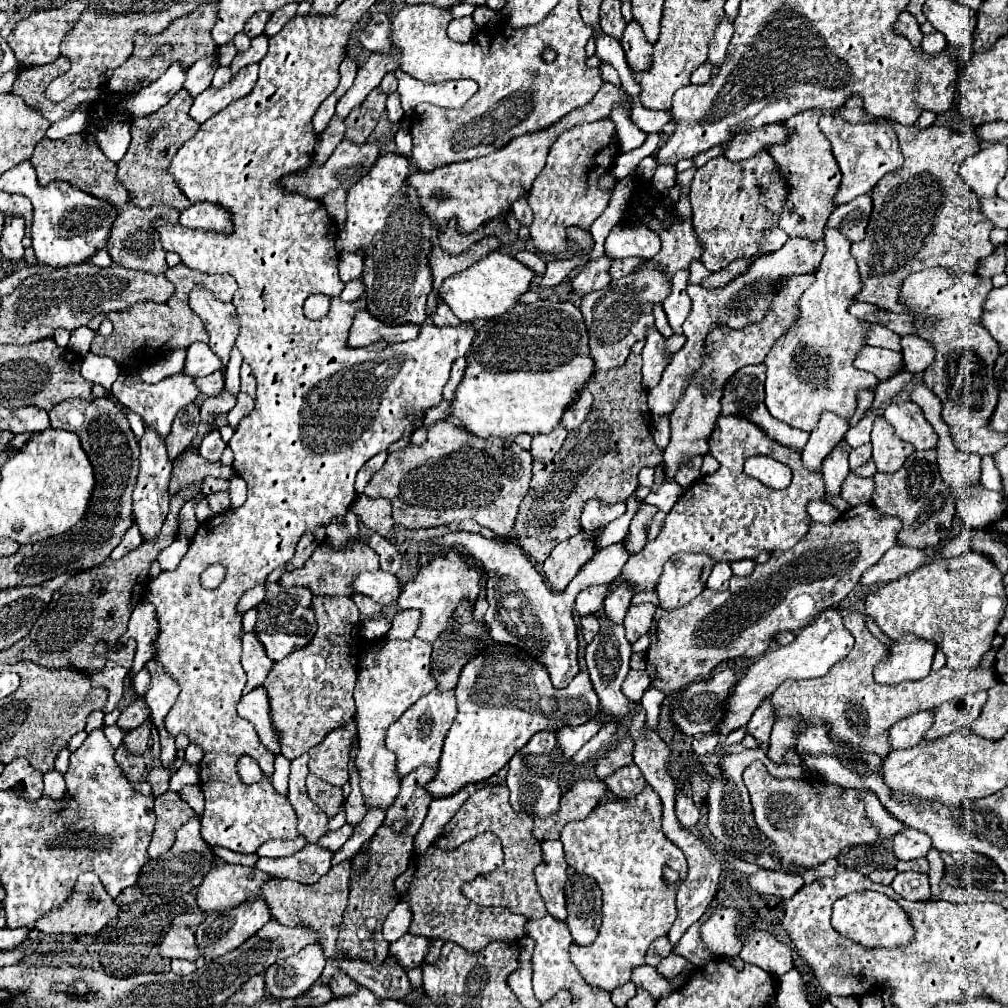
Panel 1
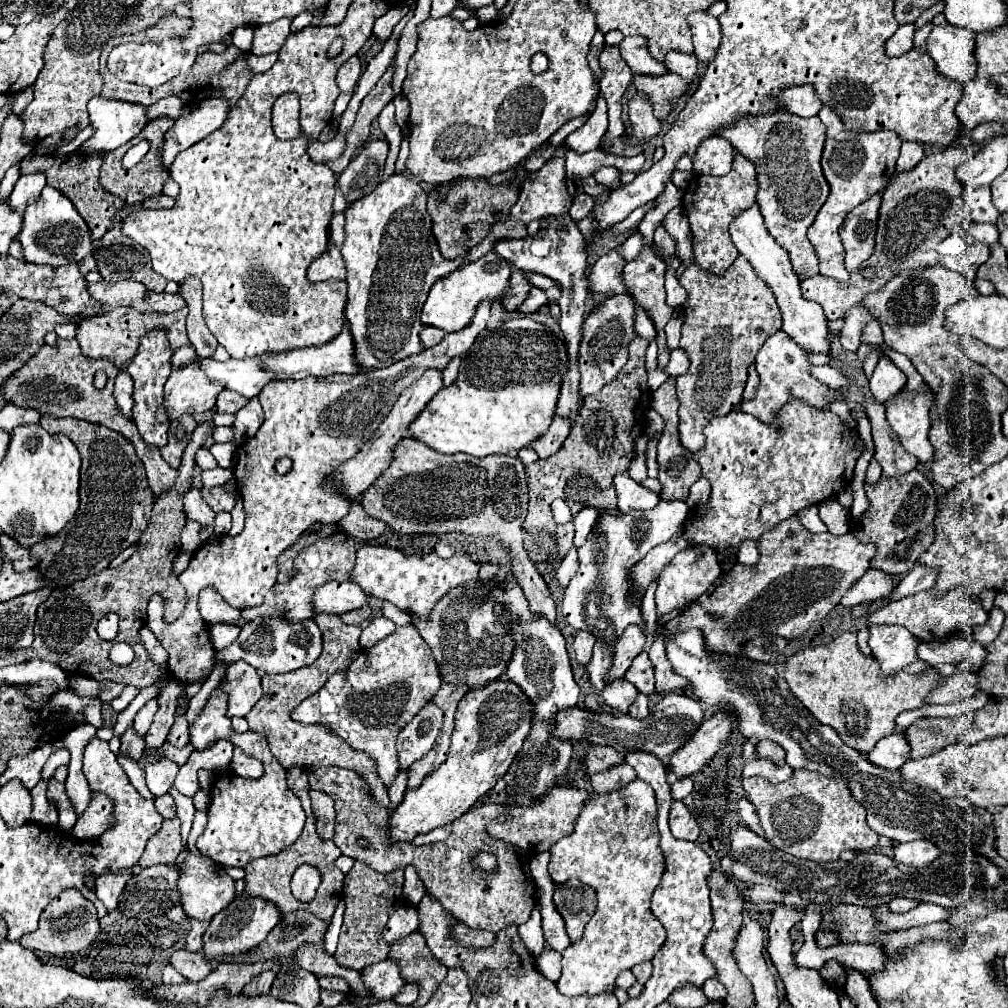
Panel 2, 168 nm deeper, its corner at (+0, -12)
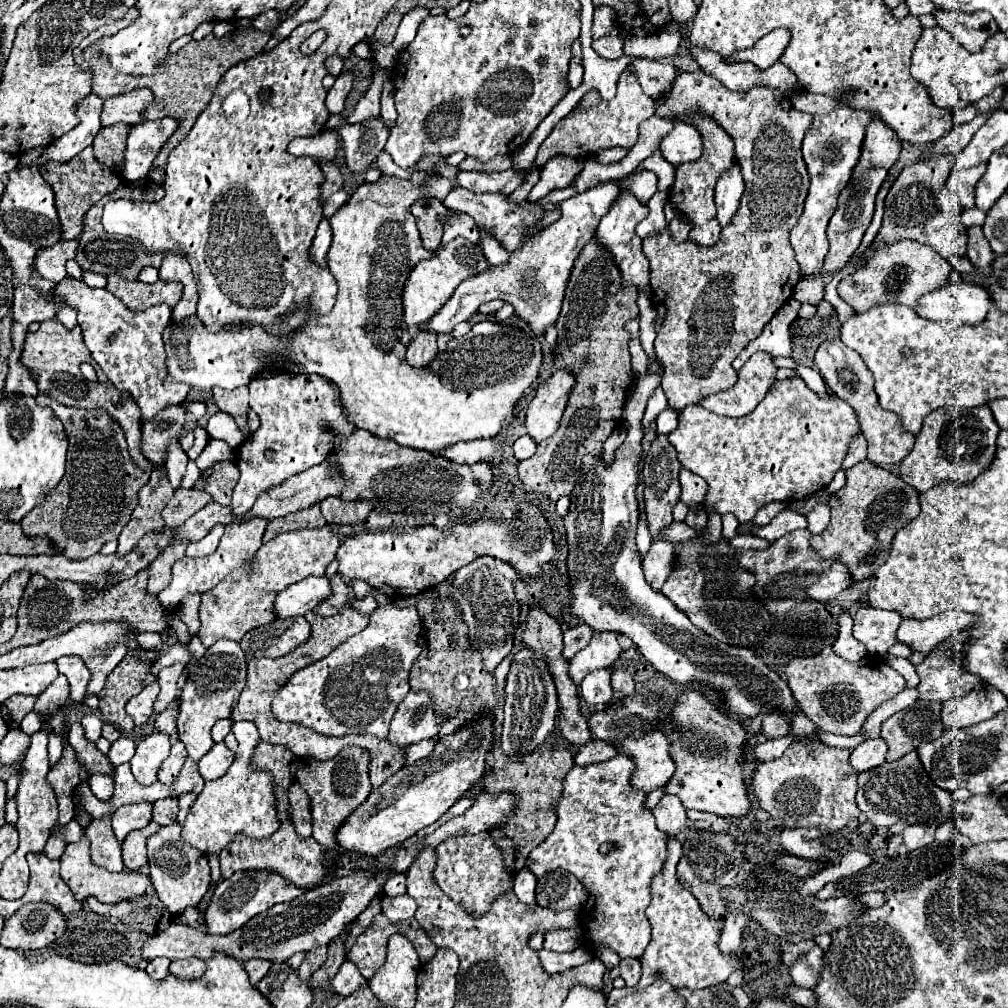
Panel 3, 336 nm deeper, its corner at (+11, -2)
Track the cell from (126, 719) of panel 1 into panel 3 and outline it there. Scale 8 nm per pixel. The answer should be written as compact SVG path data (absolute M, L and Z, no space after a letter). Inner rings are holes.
M152 683L152 685L144 687L136 697L132 697L132 699L128 701L126 711L128 711L128 715L134 719L136 725L142 725L142 723L146 723L146 721L150 719L150 715L152 715L152 705L154 705L154 699L158 697L158 691L160 691L158 683Z

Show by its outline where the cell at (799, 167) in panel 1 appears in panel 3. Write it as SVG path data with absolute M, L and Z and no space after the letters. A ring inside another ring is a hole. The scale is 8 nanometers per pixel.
M700 69L694 73L678 73L672 87L664 95L652 97L652 101L656 115L666 119L692 117L698 113L720 123L720 127L736 143L736 161L746 183L740 209L734 221L722 229L720 241L714 247L702 247L692 241L676 245L670 239L668 229L656 237L646 237L642 243L644 255L650 259L650 283L654 291L652 305L658 311L654 351L664 365L662 389L666 393L668 407L680 413L690 403L700 403L700 399L708 395L734 387L738 373L732 367L732 361L752 339L762 333L766 323L792 297L792 289L802 277L788 235L802 215L804 199L810 187L806 163L800 153L800 141L812 123L812 115L796 111L788 99L766 87L754 87L748 93L728 91L718 79L712 79Z

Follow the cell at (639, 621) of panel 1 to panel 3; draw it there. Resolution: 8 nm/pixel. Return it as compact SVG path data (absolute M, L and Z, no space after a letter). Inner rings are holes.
M604 631L604 633L594 633L590 645L582 649L574 659L570 659L570 679L574 683L580 683L584 675L596 669L606 669L612 667L622 653L622 647L618 643L618 633L616 631Z

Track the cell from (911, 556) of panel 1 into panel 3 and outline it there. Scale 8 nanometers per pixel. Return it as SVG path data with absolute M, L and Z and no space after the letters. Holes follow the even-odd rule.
M834 563L830 569L826 569L820 575L820 581L808 587L808 597L818 601L828 601L838 597L844 589L852 585L852 575L848 575L848 569L844 563Z

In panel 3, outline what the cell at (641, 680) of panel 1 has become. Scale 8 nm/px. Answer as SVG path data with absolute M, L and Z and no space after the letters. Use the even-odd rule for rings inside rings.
M598 669L584 677L580 683L580 693L588 705L606 705L612 701L612 671L610 669Z

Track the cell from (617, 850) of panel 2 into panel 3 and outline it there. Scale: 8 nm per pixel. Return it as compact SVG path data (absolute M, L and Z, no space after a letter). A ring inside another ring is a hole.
M624 753L616 755L610 761L588 767L574 765L564 779L562 799L556 805L557 821L554 831L526 859L526 867L536 877L542 877L546 871L562 867L582 881L588 891L588 900L580 913L580 927L586 931L592 949L612 949L620 957L642 957L644 949L650 943L652 927L644 911L650 903L650 877L660 871L666 859L668 839L668 835L656 829L654 815L650 809L646 809L648 795L644 795L644 791L636 791L636 787L632 787L630 783L634 769L636 767L632 759L628 759L628 755ZM602 843L610 843L612 849L608 853L600 853Z

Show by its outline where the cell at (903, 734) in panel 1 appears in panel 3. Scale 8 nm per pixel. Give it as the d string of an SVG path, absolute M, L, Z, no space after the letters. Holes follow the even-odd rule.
M868 739L864 743L860 743L852 755L850 755L850 763L854 767L856 773L860 771L866 771L866 769L872 769L872 767L878 767L886 761L886 751L888 751L888 745L884 743L884 739Z

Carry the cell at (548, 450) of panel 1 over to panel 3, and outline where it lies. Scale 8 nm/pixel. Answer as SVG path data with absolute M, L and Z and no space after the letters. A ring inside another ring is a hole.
M558 369L546 381L546 387L540 387L532 397L526 409L524 425L528 429L528 435L536 443L548 439L558 429L572 387L574 387L574 371Z

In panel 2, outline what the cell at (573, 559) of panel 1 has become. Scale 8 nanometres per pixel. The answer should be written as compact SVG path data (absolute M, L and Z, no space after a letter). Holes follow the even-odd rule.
M571 547L569 549L569 553L567 553L567 557L563 559L563 563L559 565L559 569L557 569L557 581L565 587L567 585L567 581L571 579L571 573L575 573L575 553L577 553L577 549L575 547Z

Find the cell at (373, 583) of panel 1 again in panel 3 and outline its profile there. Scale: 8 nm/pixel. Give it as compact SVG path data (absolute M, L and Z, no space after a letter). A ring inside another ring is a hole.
M326 575L302 579L300 583L278 593L278 597L274 601L276 615L282 619L304 615L306 611L316 609L324 599L328 599L330 593L332 593L332 585Z

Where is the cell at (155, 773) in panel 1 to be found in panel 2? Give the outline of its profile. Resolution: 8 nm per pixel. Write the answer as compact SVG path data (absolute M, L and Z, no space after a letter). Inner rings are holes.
M171 795L155 797L155 807L157 807L157 811L159 811L165 819L173 819L173 817L175 817L175 801L173 801Z

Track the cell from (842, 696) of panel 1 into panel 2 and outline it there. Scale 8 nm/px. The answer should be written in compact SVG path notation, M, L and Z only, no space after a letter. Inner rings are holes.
M841 633L827 645L799 651L787 659L783 675L795 697L811 715L821 723L835 725L843 743L859 753L869 753L879 739L891 735L895 729L893 721L899 713L923 707L923 697L943 679L933 667L921 675L883 673L873 657L859 653L855 633Z

